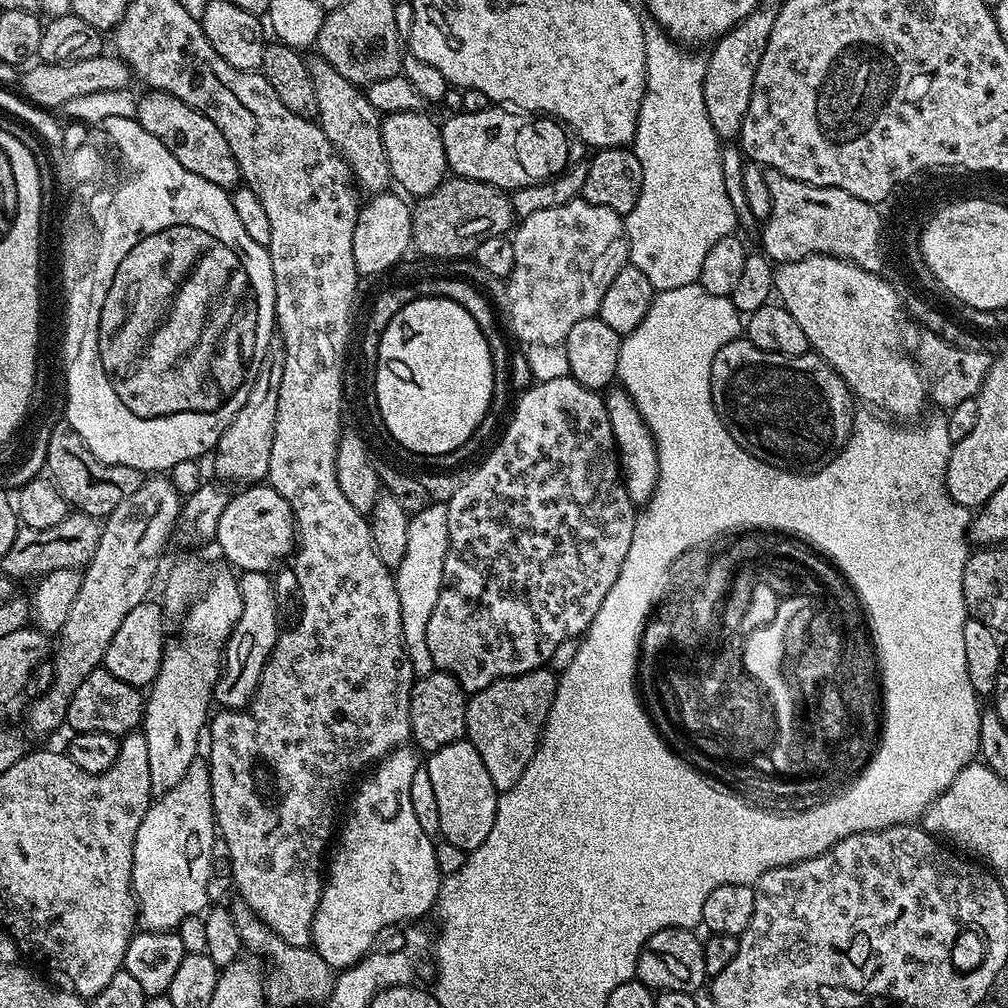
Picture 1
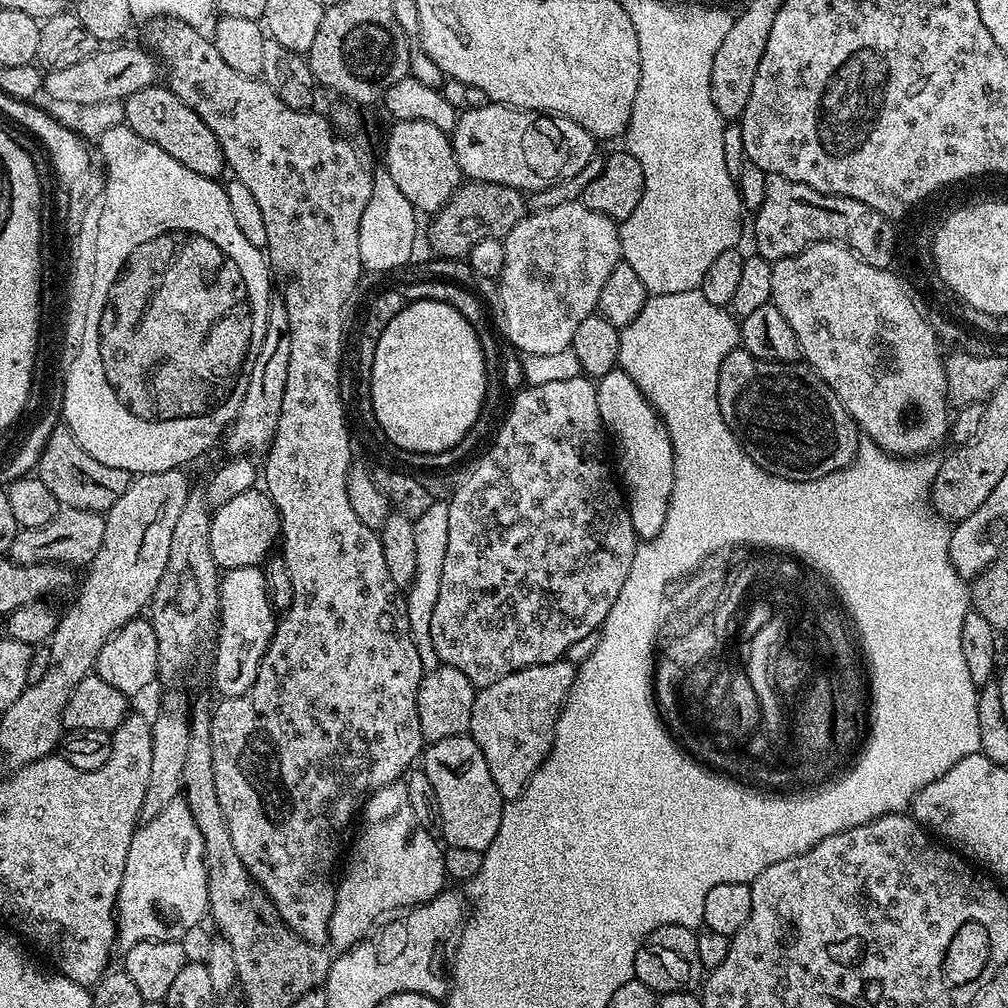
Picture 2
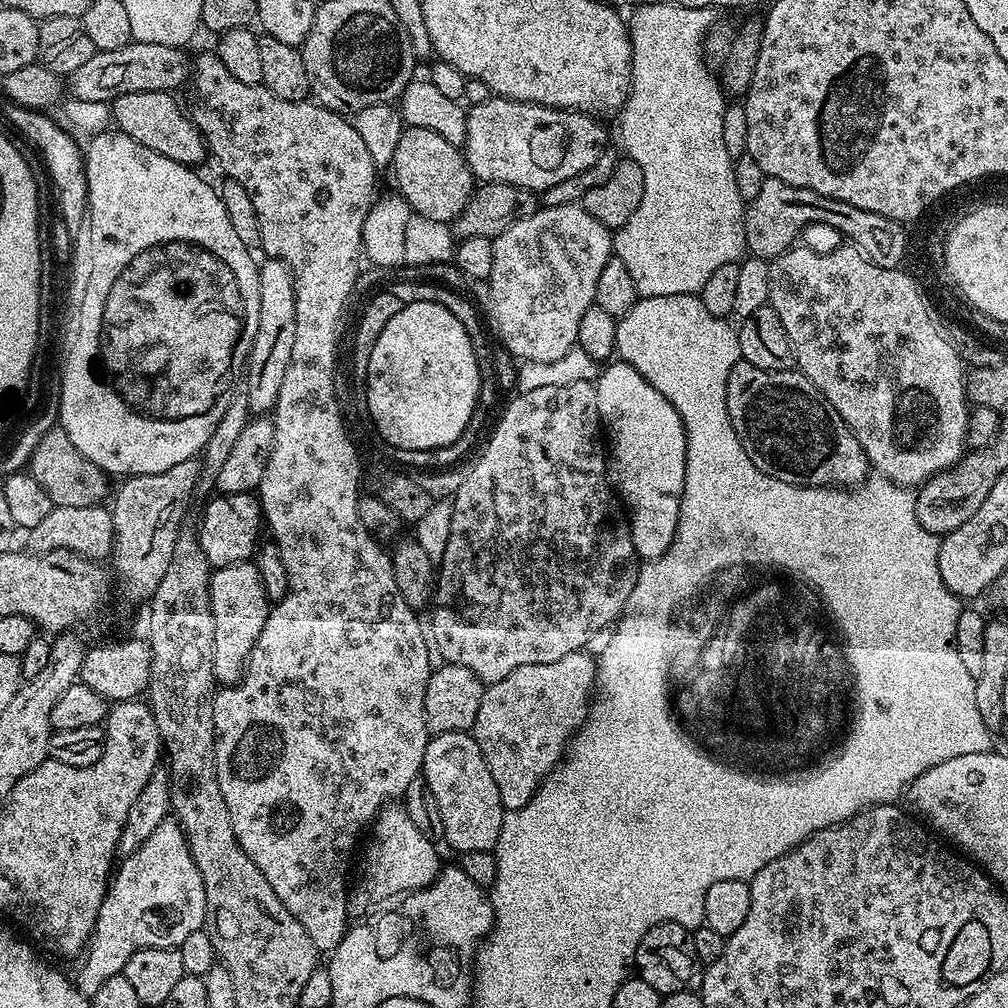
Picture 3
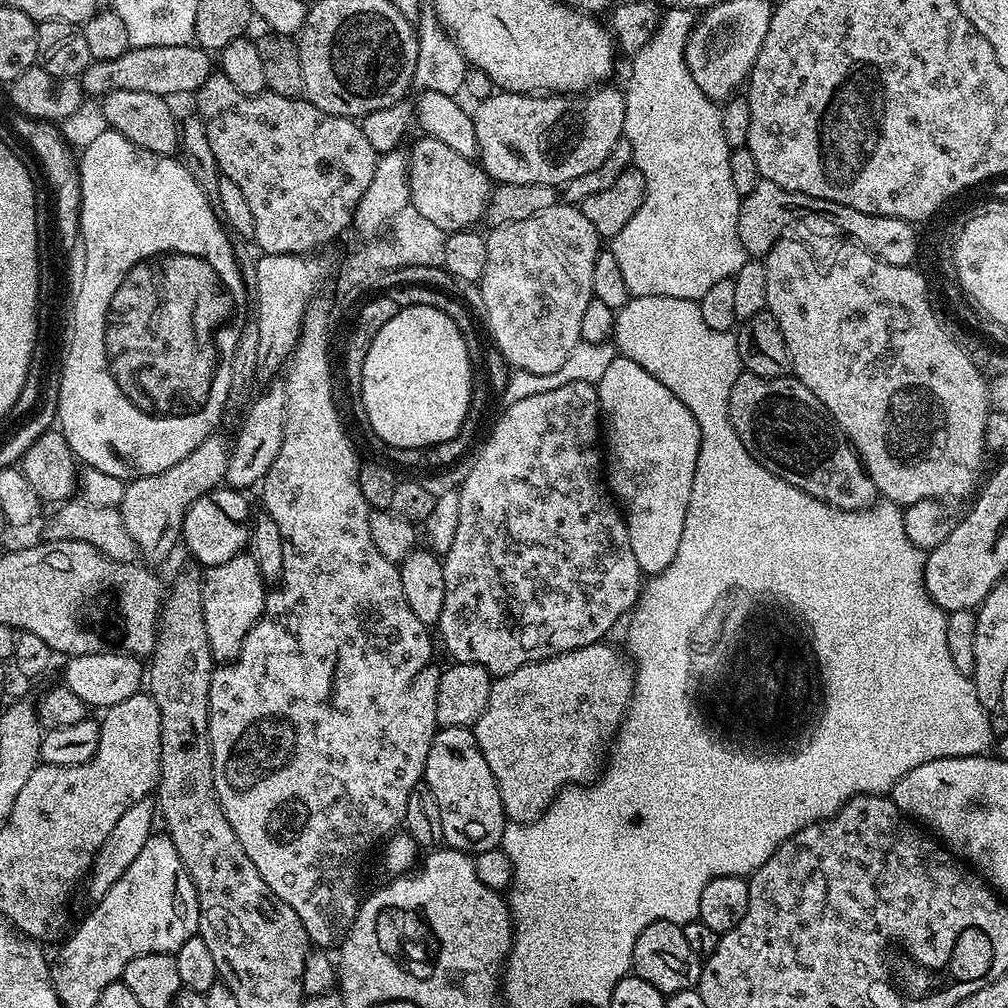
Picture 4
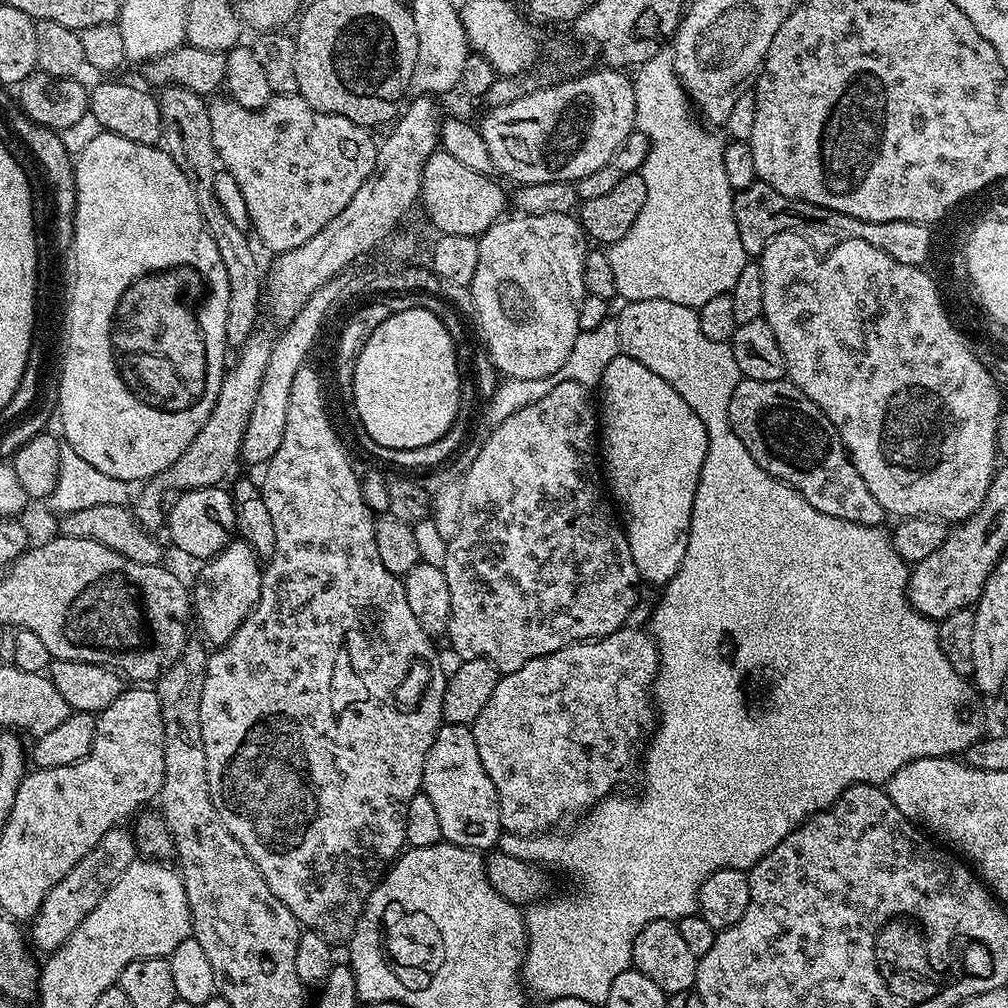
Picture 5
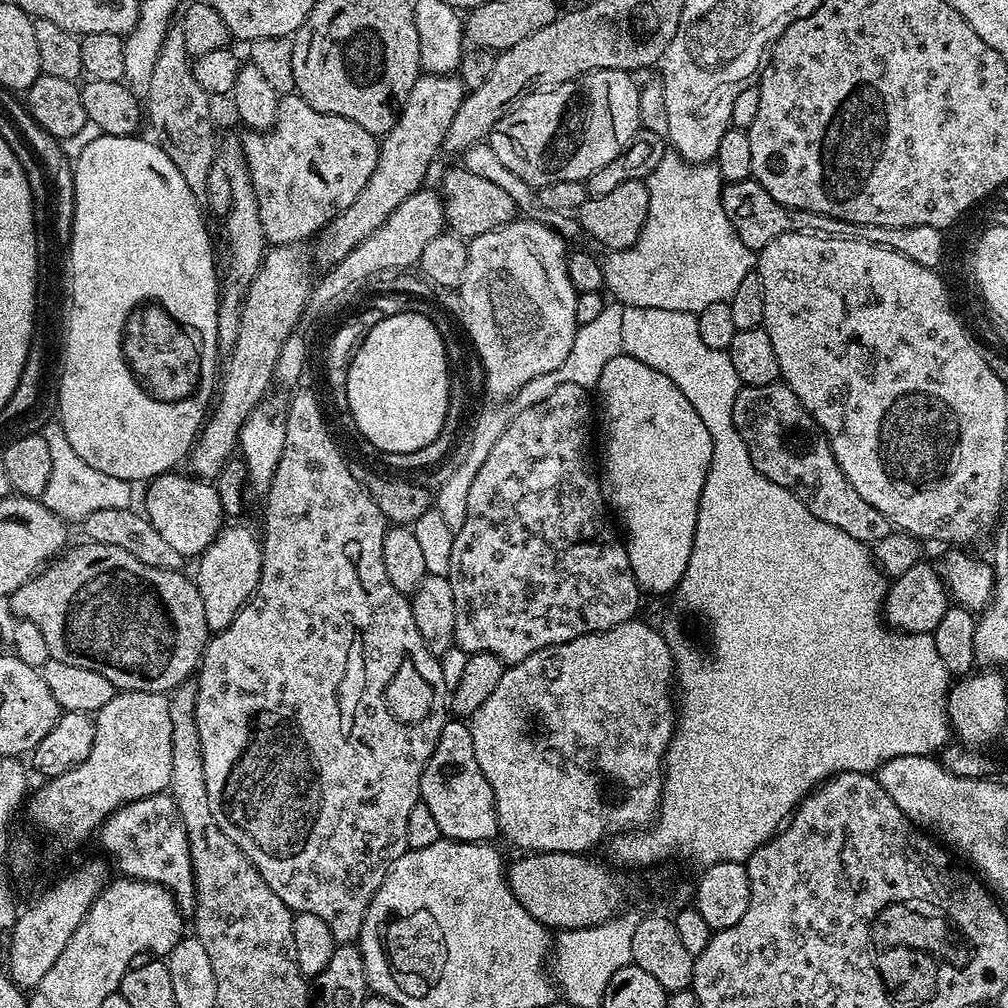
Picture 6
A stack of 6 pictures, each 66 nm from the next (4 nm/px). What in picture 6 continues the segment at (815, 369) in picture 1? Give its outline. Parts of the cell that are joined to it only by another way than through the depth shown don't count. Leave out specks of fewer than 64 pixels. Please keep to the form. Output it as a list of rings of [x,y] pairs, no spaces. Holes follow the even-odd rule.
[[[787,384],[741,387],[738,398],[734,398],[734,426],[738,426],[738,434],[742,434],[742,442],[746,442],[750,462],[754,462],[756,469],[770,478],[770,482],[790,490],[814,518],[822,518],[822,522],[846,530],[846,534],[869,546],[894,531],[890,521],[850,486],[834,458],[828,436]]]

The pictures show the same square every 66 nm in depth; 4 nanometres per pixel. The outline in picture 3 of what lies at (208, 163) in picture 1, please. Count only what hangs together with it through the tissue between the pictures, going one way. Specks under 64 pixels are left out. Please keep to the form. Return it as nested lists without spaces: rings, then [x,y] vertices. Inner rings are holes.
[[[135,92],[122,94],[110,104],[110,120],[119,131],[126,133],[134,142],[142,142],[150,150],[162,154],[179,164],[200,166],[206,160],[204,136],[196,128],[191,115],[176,105],[177,97],[171,92]]]

